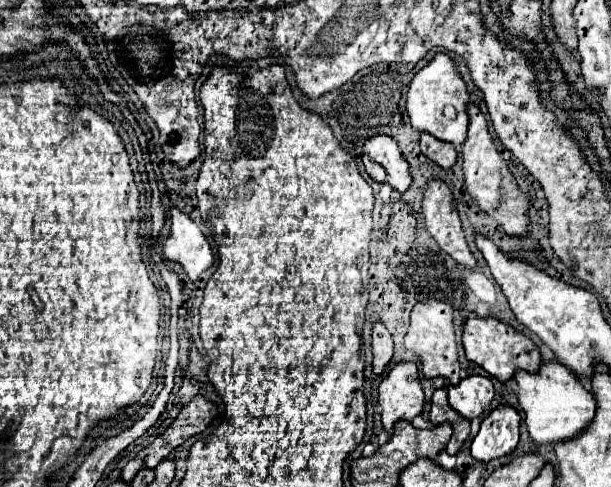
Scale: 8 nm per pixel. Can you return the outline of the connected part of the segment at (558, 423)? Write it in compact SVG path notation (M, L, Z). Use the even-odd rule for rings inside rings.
M543 361L537 373L517 371L515 381L519 385L517 397L525 411L525 423L535 443L543 445L571 439L593 421L595 415L593 393L577 379L577 375L571 369L567 369L559 361Z

